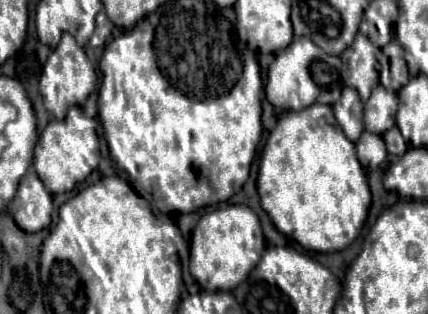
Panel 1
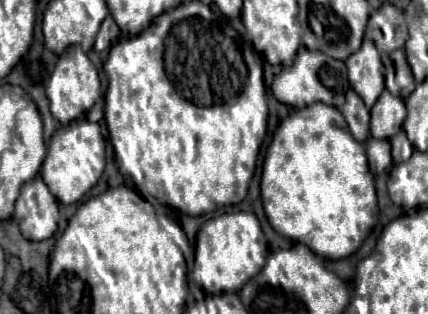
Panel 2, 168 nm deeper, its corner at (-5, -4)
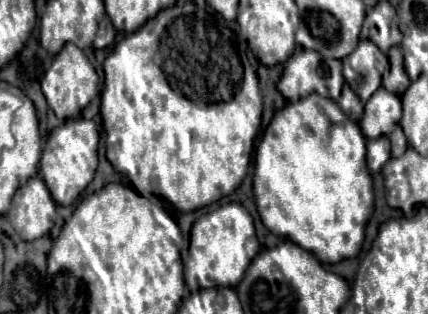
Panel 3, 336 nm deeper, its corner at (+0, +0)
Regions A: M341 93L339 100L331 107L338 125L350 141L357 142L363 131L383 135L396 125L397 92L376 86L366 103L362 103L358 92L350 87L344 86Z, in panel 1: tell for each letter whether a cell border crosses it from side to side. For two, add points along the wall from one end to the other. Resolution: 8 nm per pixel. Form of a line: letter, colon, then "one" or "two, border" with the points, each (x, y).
A: two, border (363, 103), (362, 122), (365, 130)

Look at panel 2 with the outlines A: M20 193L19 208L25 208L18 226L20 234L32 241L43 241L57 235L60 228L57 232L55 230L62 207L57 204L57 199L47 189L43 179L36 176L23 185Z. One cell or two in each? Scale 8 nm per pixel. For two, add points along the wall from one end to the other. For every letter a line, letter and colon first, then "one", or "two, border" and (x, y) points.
A: one

